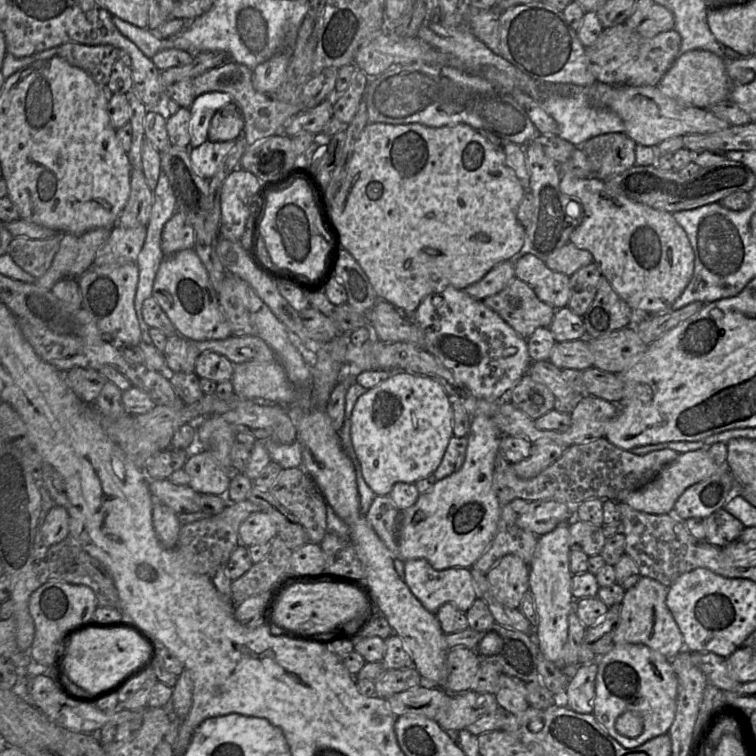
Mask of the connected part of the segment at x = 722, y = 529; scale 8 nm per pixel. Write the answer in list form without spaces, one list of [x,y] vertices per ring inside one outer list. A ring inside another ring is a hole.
[[[718,509],[705,521],[706,540],[719,548],[723,548],[736,540],[745,528],[741,521],[725,509]]]

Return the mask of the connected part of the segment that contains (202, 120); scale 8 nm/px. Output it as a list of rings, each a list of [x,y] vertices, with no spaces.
[[[206,92],[198,95],[190,106],[190,148],[195,148],[208,140],[210,121],[215,112],[234,102],[230,94],[224,92]]]

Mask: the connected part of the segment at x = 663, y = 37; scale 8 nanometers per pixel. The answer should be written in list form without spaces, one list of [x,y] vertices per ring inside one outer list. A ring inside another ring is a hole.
[[[620,24],[604,28],[597,40],[585,48],[585,55],[596,83],[613,86],[655,86],[678,56],[681,38],[674,30],[643,39]]]

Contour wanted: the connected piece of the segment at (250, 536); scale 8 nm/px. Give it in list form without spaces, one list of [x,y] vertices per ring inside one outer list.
[[[263,512],[252,513],[239,528],[240,544],[247,547],[271,542],[277,536],[277,527],[271,517]]]

